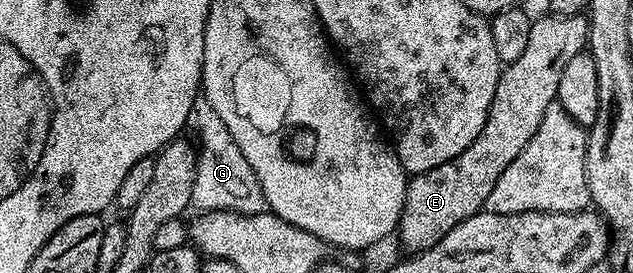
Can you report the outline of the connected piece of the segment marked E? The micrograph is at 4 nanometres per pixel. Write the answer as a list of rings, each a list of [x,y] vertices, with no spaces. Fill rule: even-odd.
[[[545,16],[546,18],[535,17],[530,24],[528,32],[528,45],[524,48],[524,53],[516,61],[509,63],[503,69],[500,80],[496,84],[496,96],[488,108],[488,120],[484,120],[484,128],[460,156],[448,160],[448,164],[440,164],[440,168],[432,168],[423,174],[413,175],[406,184],[406,199],[404,200],[404,212],[398,221],[396,238],[402,241],[402,246],[411,255],[418,254],[422,250],[432,248],[456,224],[468,220],[468,216],[477,214],[489,203],[492,196],[492,188],[496,188],[496,180],[504,176],[504,168],[520,156],[520,152],[536,136],[536,128],[544,120],[544,112],[549,106],[555,105],[558,89],[560,88],[560,72],[564,72],[564,67],[572,56],[583,53],[586,46],[586,29],[588,22],[585,17],[575,16],[572,18],[559,18],[557,16]]]

